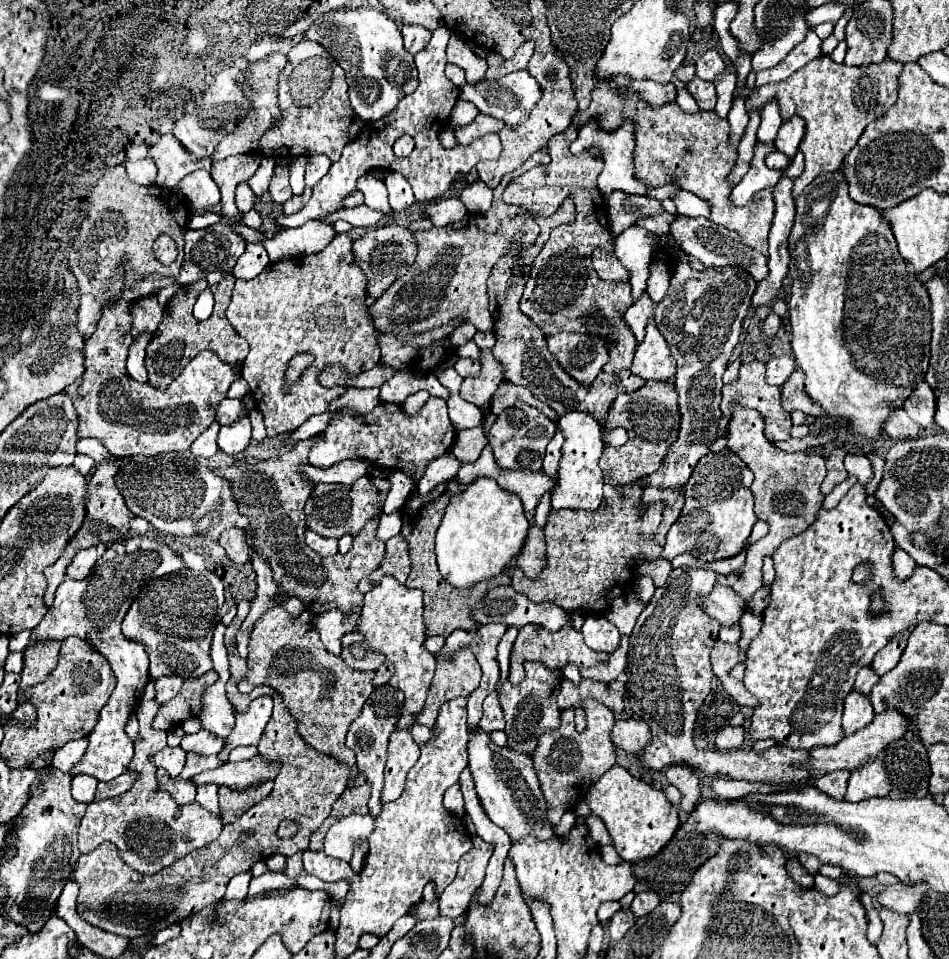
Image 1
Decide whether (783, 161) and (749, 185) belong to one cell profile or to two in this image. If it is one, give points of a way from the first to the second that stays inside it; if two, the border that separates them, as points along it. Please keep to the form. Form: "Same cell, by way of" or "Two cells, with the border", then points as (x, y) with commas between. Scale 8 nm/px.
Two cells, with the border (776, 150), (768, 153), (768, 156), (765, 159), (765, 163), (770, 169), (777, 169), (778, 171), (782, 171), (784, 173)

